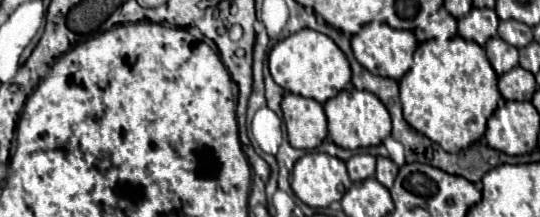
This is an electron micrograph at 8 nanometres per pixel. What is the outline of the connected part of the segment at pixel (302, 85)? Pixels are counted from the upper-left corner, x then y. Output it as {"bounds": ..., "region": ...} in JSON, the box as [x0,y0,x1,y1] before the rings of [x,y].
{"bounds":[269,28,351,104],"region":[[[311,28],[295,32],[271,48],[269,72],[283,90],[305,98],[313,98],[321,104],[333,98],[335,94],[339,94],[345,88],[345,84],[351,80],[349,62],[345,54],[339,50],[339,46],[329,36]]]}

